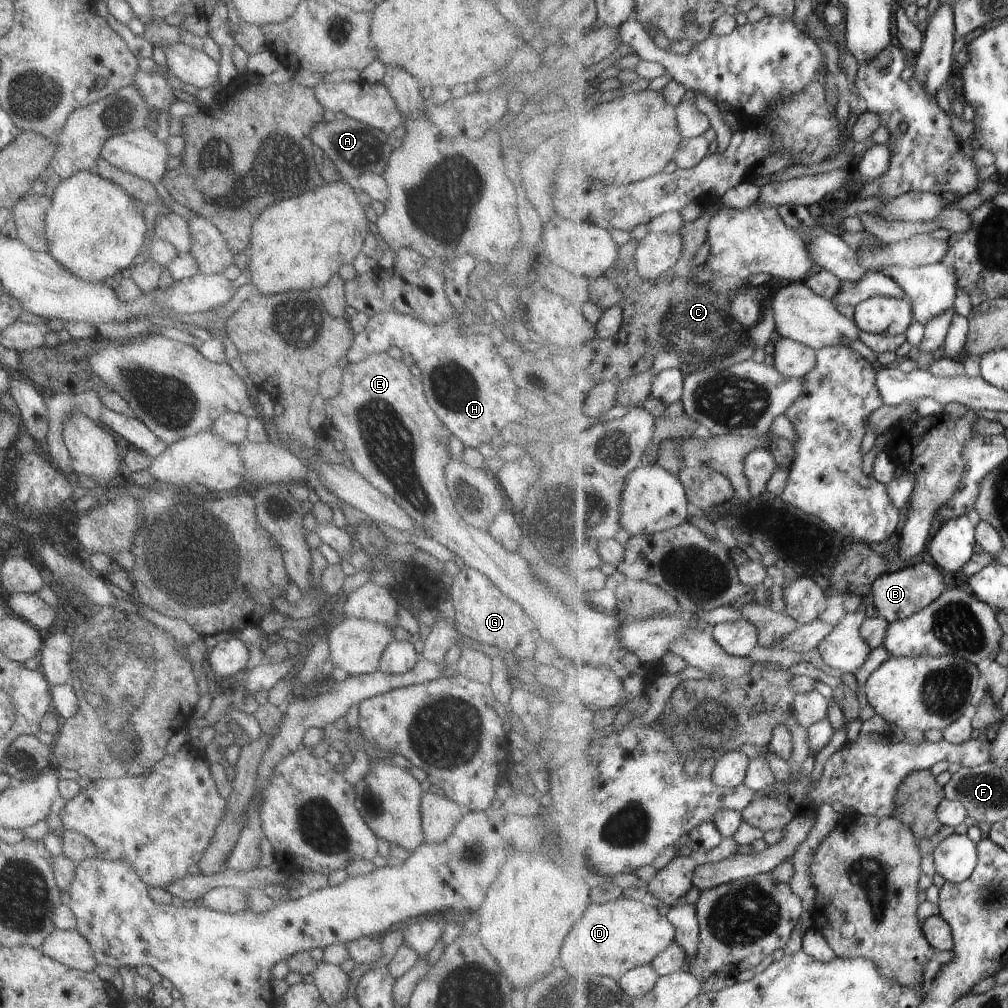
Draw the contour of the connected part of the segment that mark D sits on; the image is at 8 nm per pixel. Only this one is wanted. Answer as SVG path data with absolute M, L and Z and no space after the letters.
M623 897L599 905L593 903L587 908L583 920L575 918L568 933L564 936L556 964L563 967L570 977L575 977L575 974L579 974L581 977L583 977L583 974L585 976L587 974L605 975L616 983L622 975L630 972L633 968L652 965L654 959L659 957L663 950L667 950L667 946L670 946L671 942L676 941L676 938L677 930L674 924L667 918L666 912L658 907L645 906L642 902Z

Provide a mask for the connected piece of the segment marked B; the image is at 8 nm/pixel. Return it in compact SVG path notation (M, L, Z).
M917 562L913 566L903 568L898 572L884 573L872 585L874 607L878 612L877 614L889 623L914 616L946 593L947 586L945 586L943 577L943 571L939 571L937 566L927 564L927 562Z

